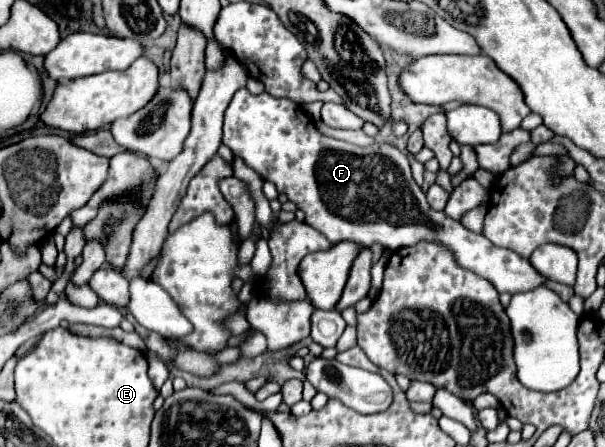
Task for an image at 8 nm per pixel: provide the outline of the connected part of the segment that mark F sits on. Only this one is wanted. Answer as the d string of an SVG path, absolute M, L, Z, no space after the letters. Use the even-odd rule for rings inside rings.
M245 88L237 90L233 100L225 110L223 124L223 144L231 148L235 156L241 156L249 168L253 168L263 180L269 180L277 186L279 192L285 192L291 202L295 202L305 212L305 222L319 230L329 242L337 244L343 240L355 242L359 246L371 246L375 242L385 248L397 250L403 246L413 246L419 242L437 242L443 248L449 248L457 260L457 264L465 270L479 274L489 280L499 292L527 292L543 284L545 278L537 274L537 270L529 264L529 260L521 258L513 250L493 246L483 234L475 234L467 230L461 222L445 216L443 210L435 210L429 206L425 192L415 184L409 168L409 160L395 146L385 142L377 142L375 146L355 146L343 140L335 140L323 136L303 108L291 100L277 100L267 92L253 96Z

